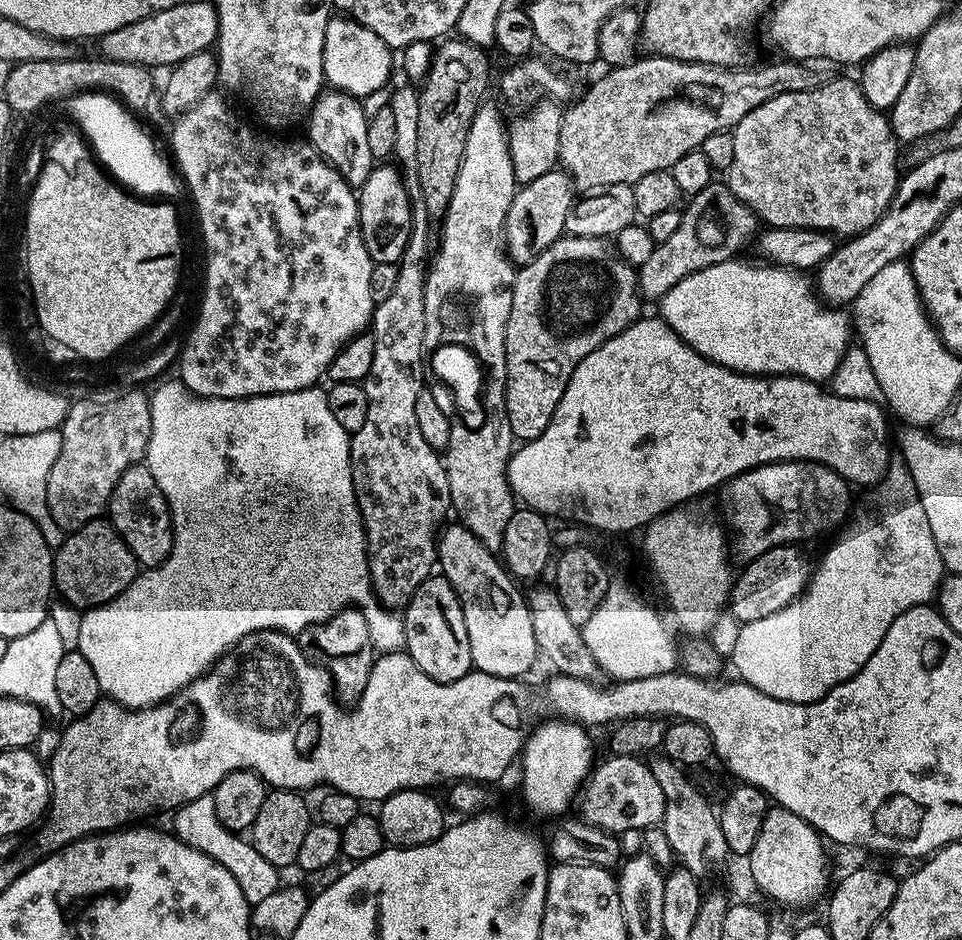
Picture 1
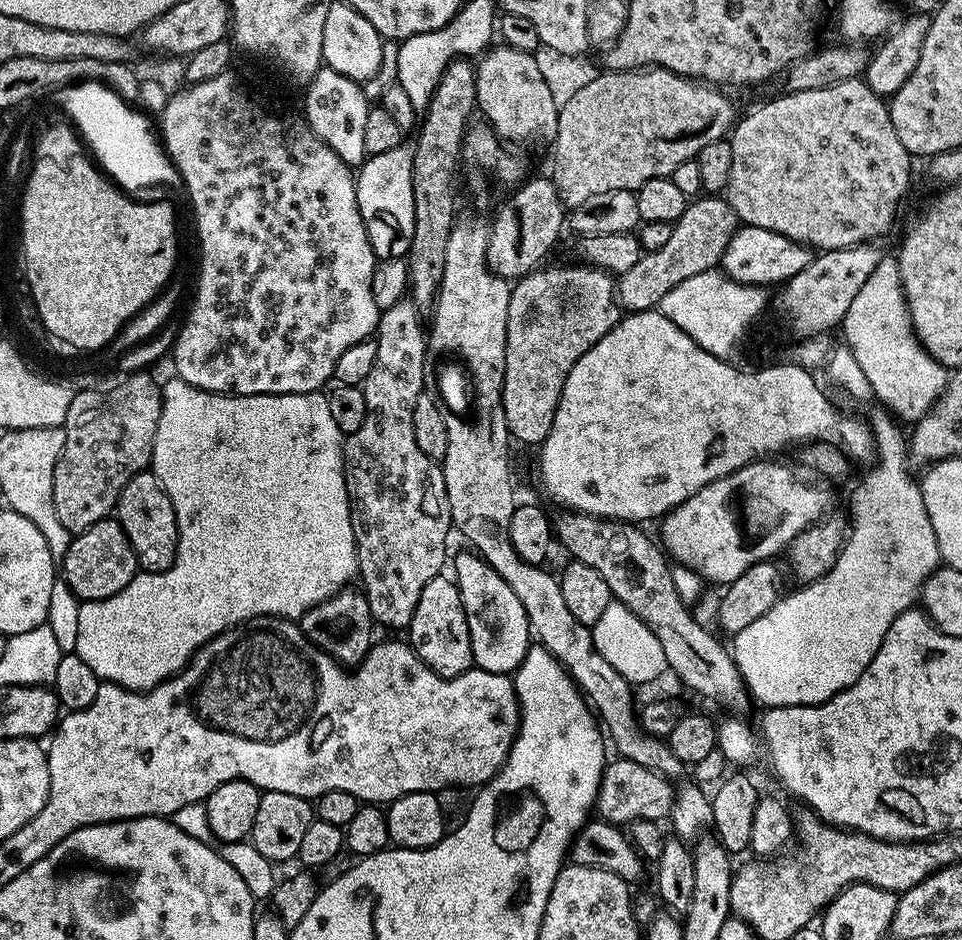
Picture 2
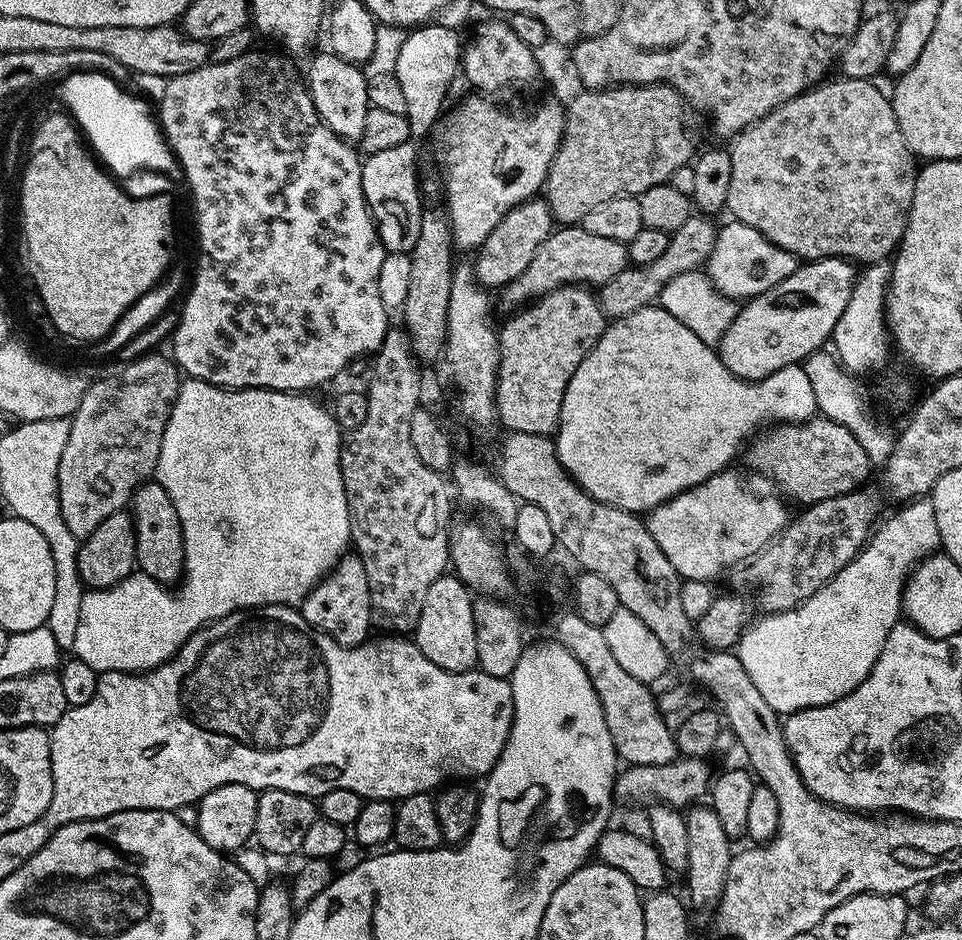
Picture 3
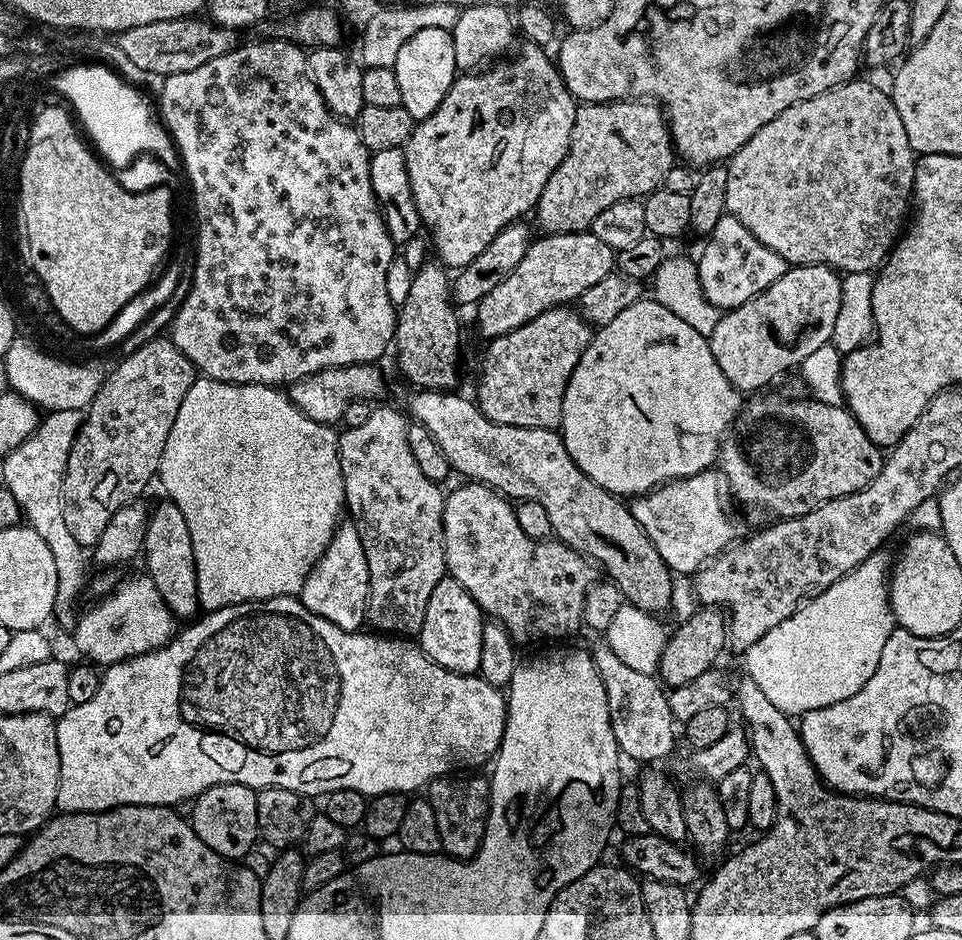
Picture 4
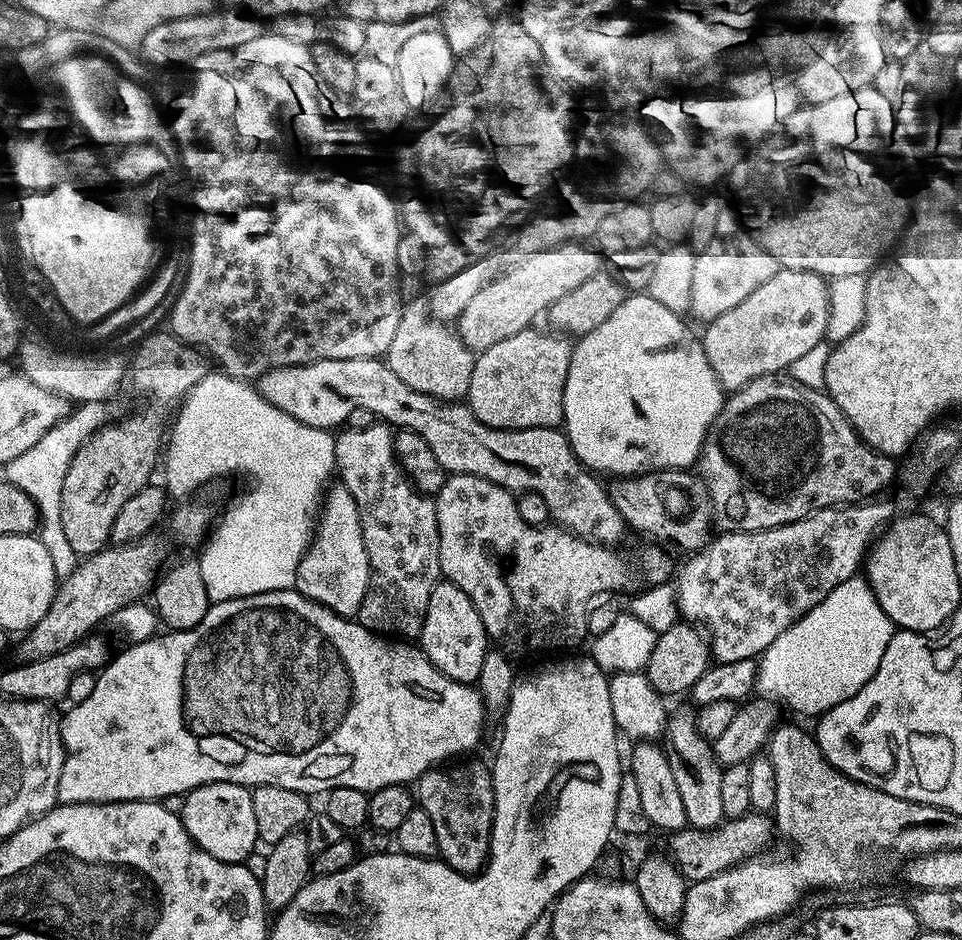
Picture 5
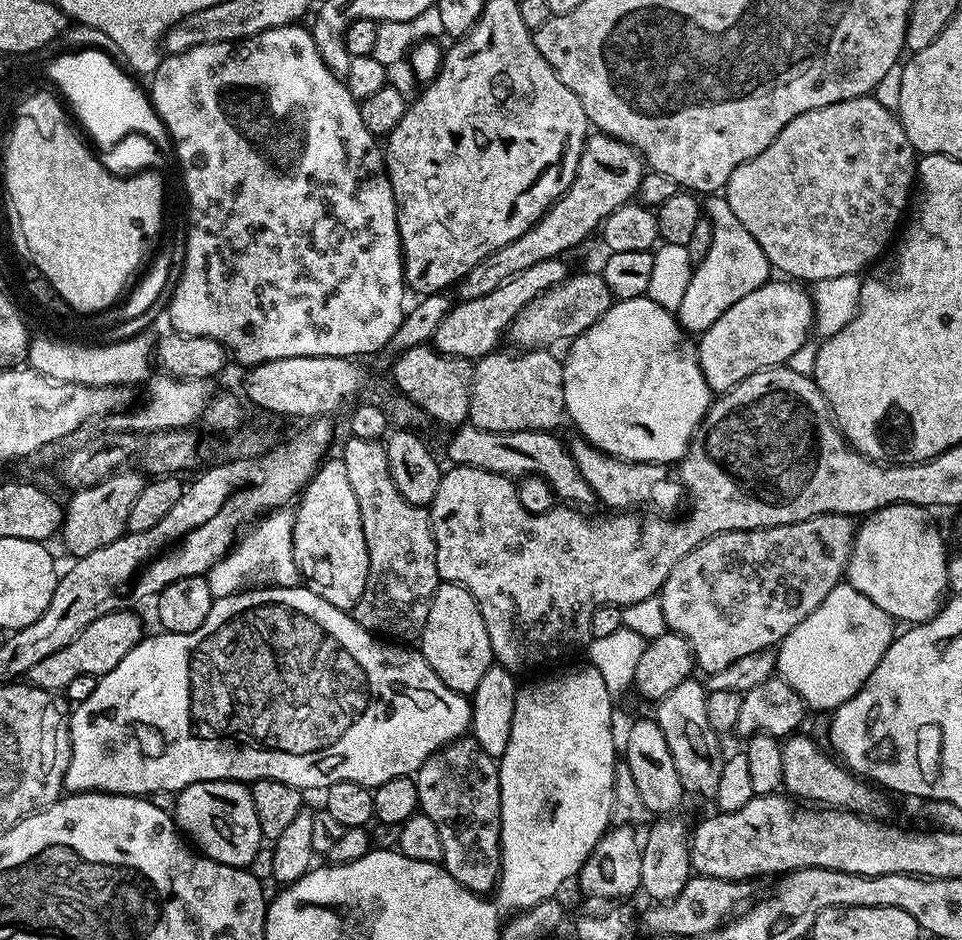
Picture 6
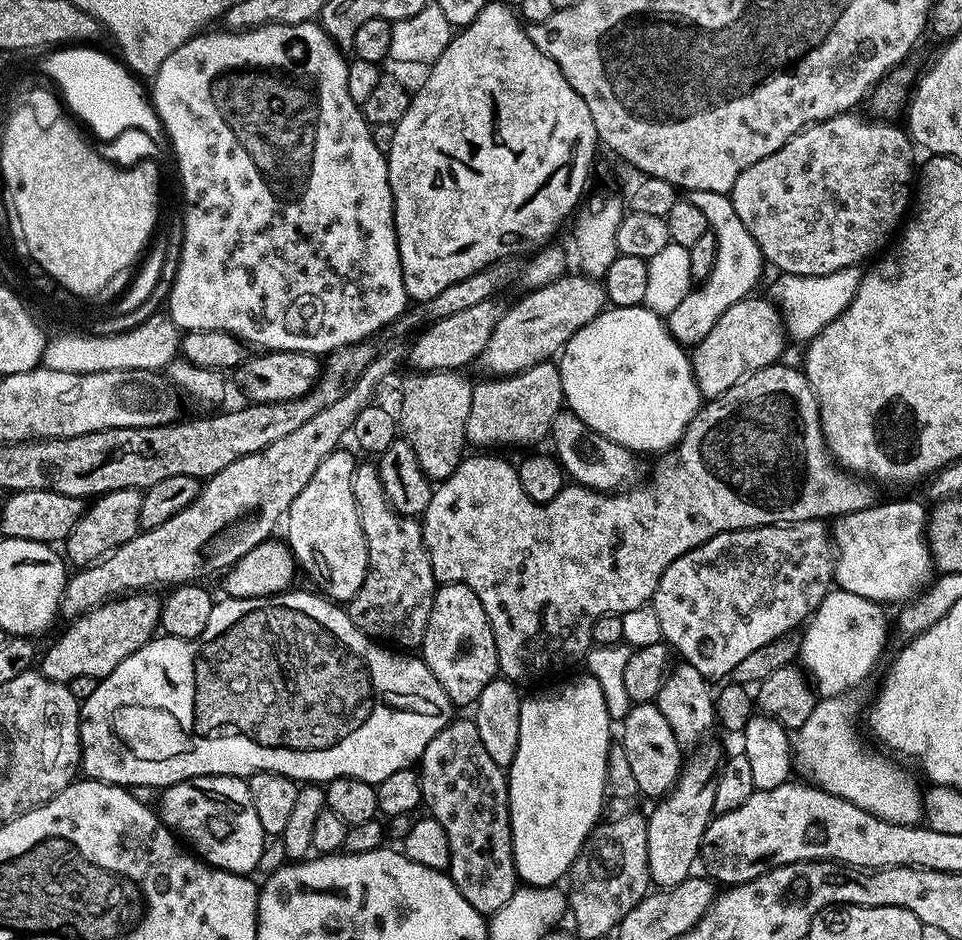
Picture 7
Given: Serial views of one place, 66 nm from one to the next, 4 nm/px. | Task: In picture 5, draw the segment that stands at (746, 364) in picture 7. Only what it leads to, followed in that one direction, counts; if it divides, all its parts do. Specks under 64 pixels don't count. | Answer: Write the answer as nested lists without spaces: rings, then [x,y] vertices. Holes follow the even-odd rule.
[[[780,268],[774,278],[770,278],[770,282],[758,286],[758,290],[738,302],[738,306],[707,321],[705,328],[708,329],[702,332],[706,362],[710,362],[710,370],[714,370],[721,389],[735,390],[754,382],[754,378],[783,373],[791,364],[796,364],[803,356],[810,355],[820,343],[825,343],[826,322],[830,322],[828,280],[818,274]]]

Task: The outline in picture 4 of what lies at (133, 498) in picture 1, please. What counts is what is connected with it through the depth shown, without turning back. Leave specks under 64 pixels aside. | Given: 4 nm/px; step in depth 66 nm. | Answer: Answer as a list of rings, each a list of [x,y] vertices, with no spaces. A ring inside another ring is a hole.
[[[161,499],[161,504],[157,508],[151,509],[146,526],[146,538],[144,539],[144,551],[142,561],[148,567],[146,572],[147,579],[151,580],[152,585],[158,590],[162,602],[176,617],[177,621],[188,622],[201,611],[200,599],[198,598],[198,582],[196,581],[196,563],[194,562],[194,546],[190,538],[190,526],[186,526],[186,518],[182,510],[173,500]]]

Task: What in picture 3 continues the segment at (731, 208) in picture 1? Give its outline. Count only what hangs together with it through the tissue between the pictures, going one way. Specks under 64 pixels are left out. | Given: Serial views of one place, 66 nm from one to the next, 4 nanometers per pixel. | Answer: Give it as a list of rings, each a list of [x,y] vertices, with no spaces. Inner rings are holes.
[[[694,214],[682,226],[678,226],[676,232],[670,235],[670,246],[666,246],[666,251],[650,266],[629,266],[622,270],[622,274],[617,274],[615,278],[610,278],[599,289],[598,299],[600,306],[604,310],[605,317],[615,318],[634,314],[634,310],[642,310],[655,305],[660,299],[662,290],[666,282],[670,282],[672,276],[695,272],[703,269],[710,258],[710,250],[714,250],[716,241],[717,225],[711,224],[709,217],[704,214]]]

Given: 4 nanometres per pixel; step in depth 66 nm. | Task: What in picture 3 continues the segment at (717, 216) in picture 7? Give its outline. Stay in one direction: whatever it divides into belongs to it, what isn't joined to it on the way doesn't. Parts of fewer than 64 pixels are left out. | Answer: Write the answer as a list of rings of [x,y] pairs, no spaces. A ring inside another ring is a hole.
[[[735,218],[729,221],[729,224],[719,225],[714,250],[710,250],[710,258],[706,265],[708,281],[722,295],[731,296],[737,302],[747,302],[753,296],[778,286],[778,282],[794,274],[794,270],[798,267],[797,256],[782,250],[782,246],[774,246],[774,242],[758,234],[754,226],[746,226],[741,220]]]

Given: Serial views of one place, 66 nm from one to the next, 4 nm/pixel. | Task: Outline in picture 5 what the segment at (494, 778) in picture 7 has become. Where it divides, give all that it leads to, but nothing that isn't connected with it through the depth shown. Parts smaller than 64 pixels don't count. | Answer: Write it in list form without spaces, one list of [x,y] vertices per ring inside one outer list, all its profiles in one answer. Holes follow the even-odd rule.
[[[474,762],[470,770],[444,774],[443,769],[429,769],[416,782],[418,806],[426,810],[438,839],[439,859],[464,875],[475,875],[487,863],[489,838],[492,837],[494,794],[491,769]]]

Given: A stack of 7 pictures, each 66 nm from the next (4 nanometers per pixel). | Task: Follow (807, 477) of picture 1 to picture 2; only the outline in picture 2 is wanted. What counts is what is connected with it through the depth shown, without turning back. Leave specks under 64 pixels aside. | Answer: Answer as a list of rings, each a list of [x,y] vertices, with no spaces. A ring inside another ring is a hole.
[[[761,458],[726,474],[726,478],[718,478],[710,482],[710,486],[702,486],[686,502],[672,508],[659,521],[659,543],[663,551],[677,565],[691,568],[701,581],[709,585],[730,585],[735,582],[750,566],[763,560],[779,557],[787,549],[788,543],[802,530],[829,515],[832,508],[832,492],[827,483],[815,479],[803,480],[788,464],[775,464],[775,459]]]

